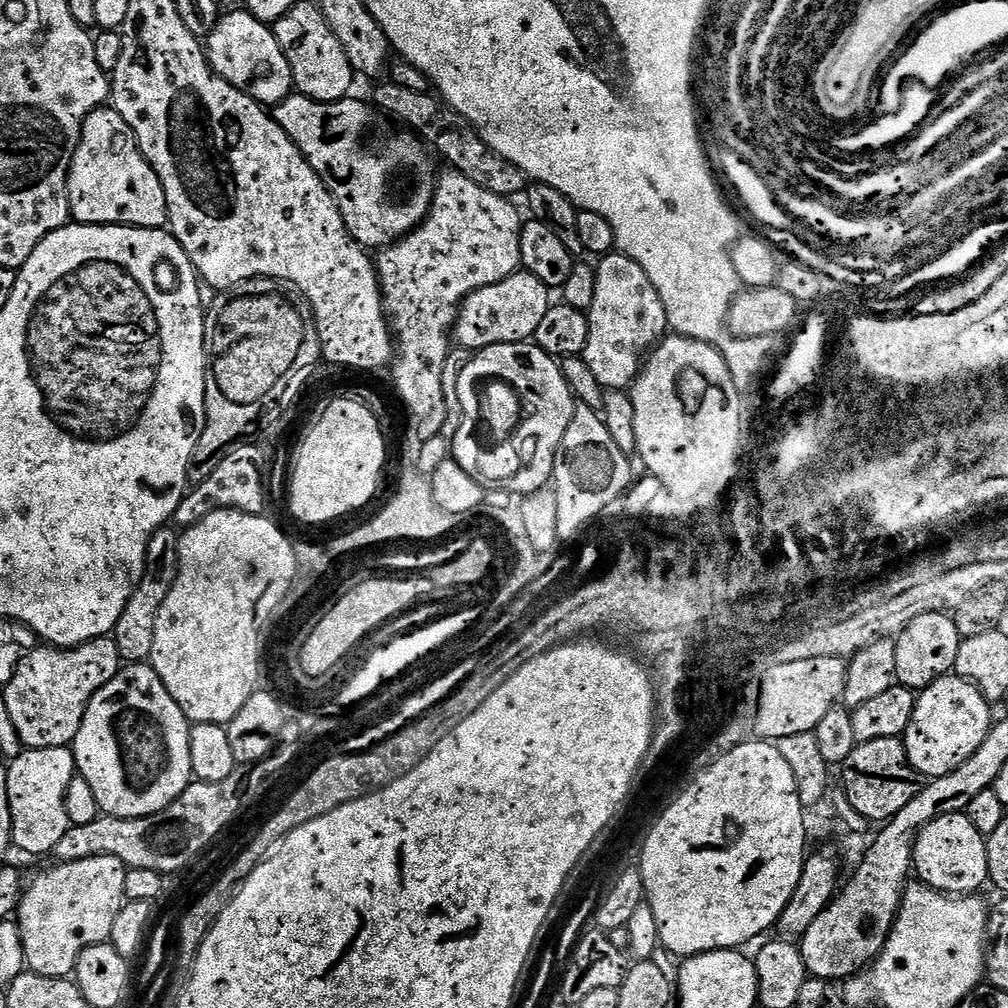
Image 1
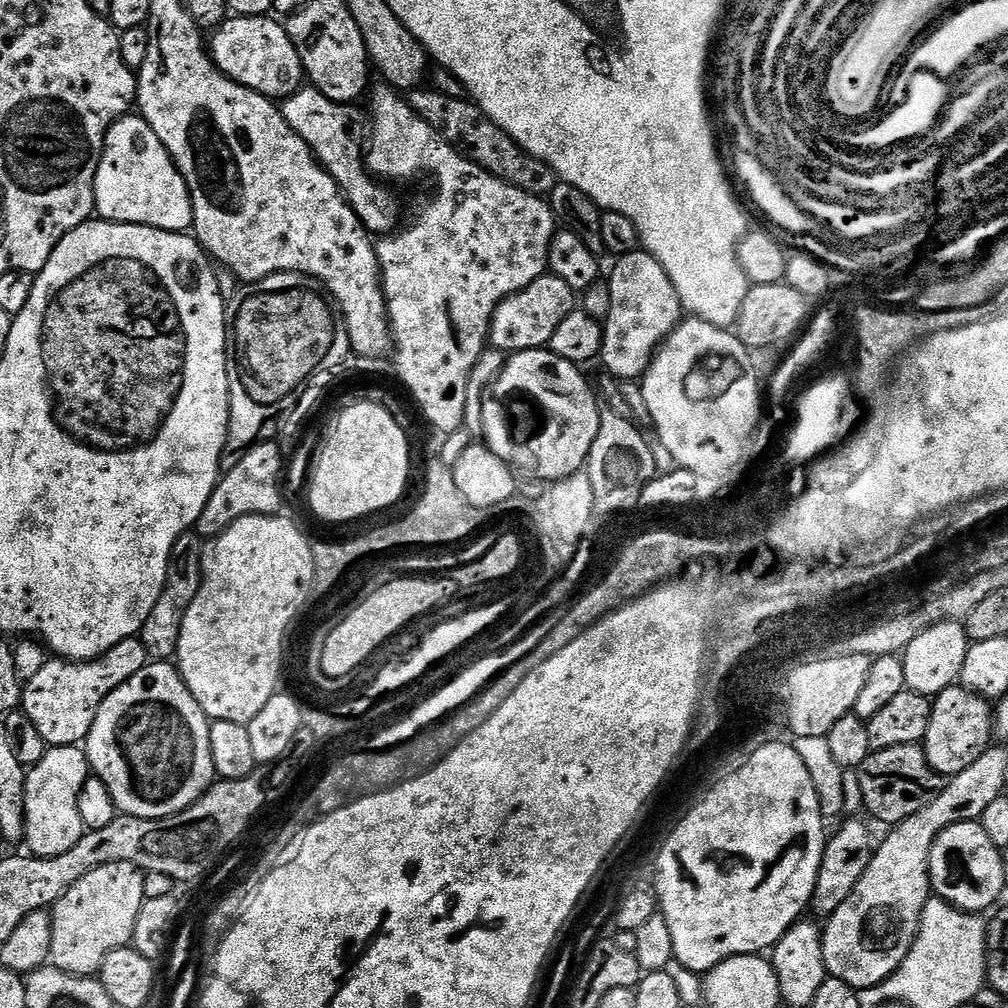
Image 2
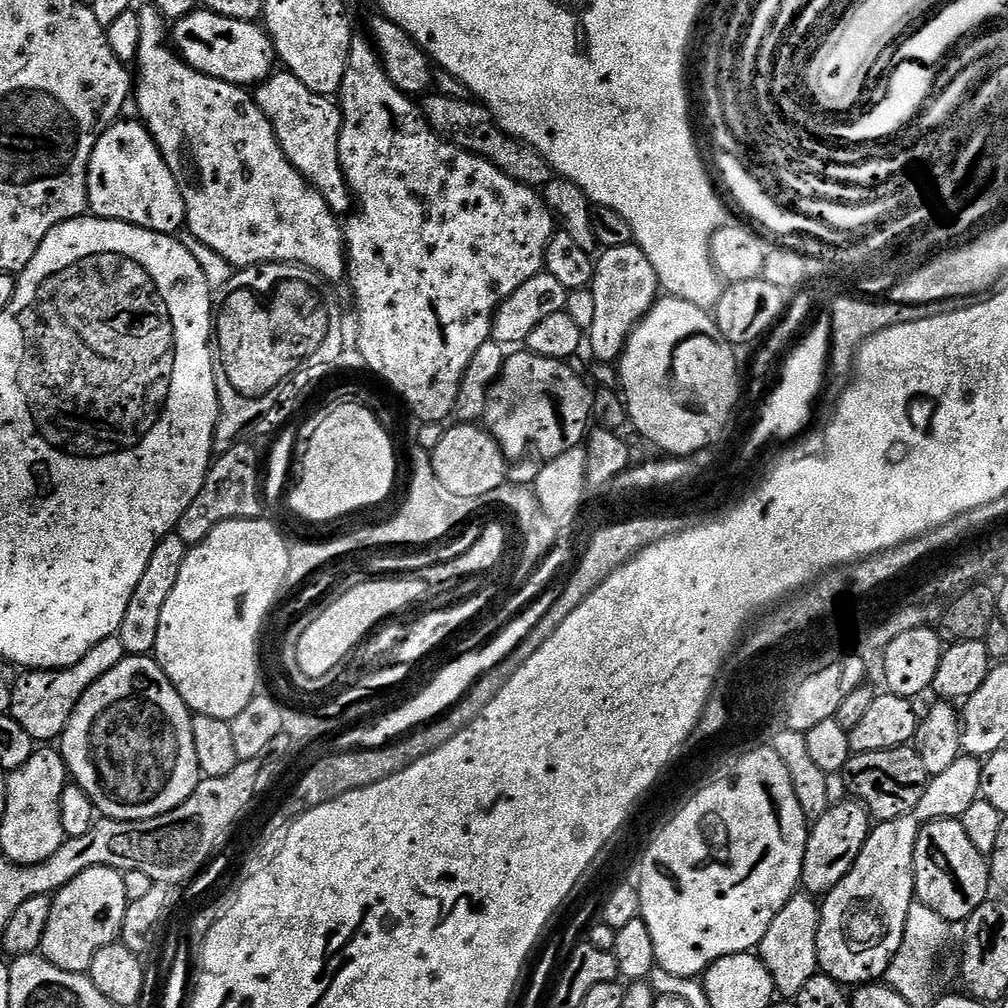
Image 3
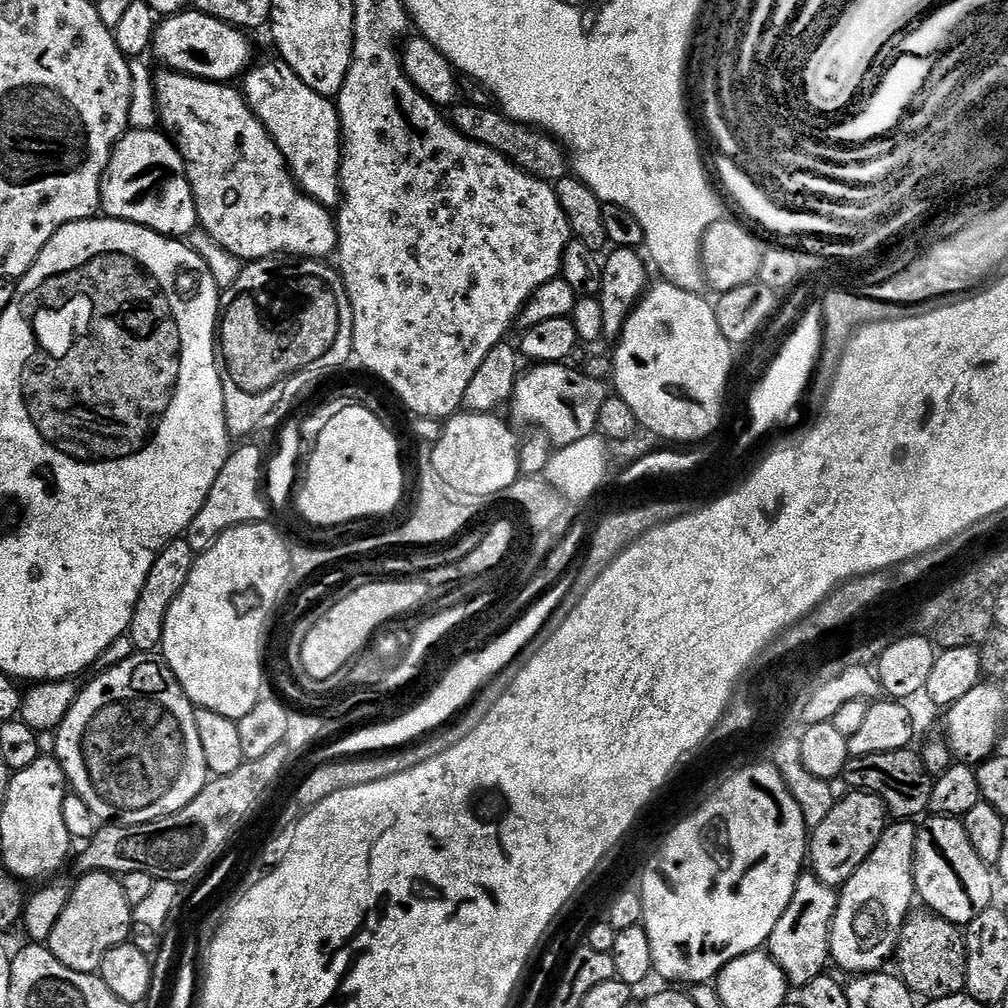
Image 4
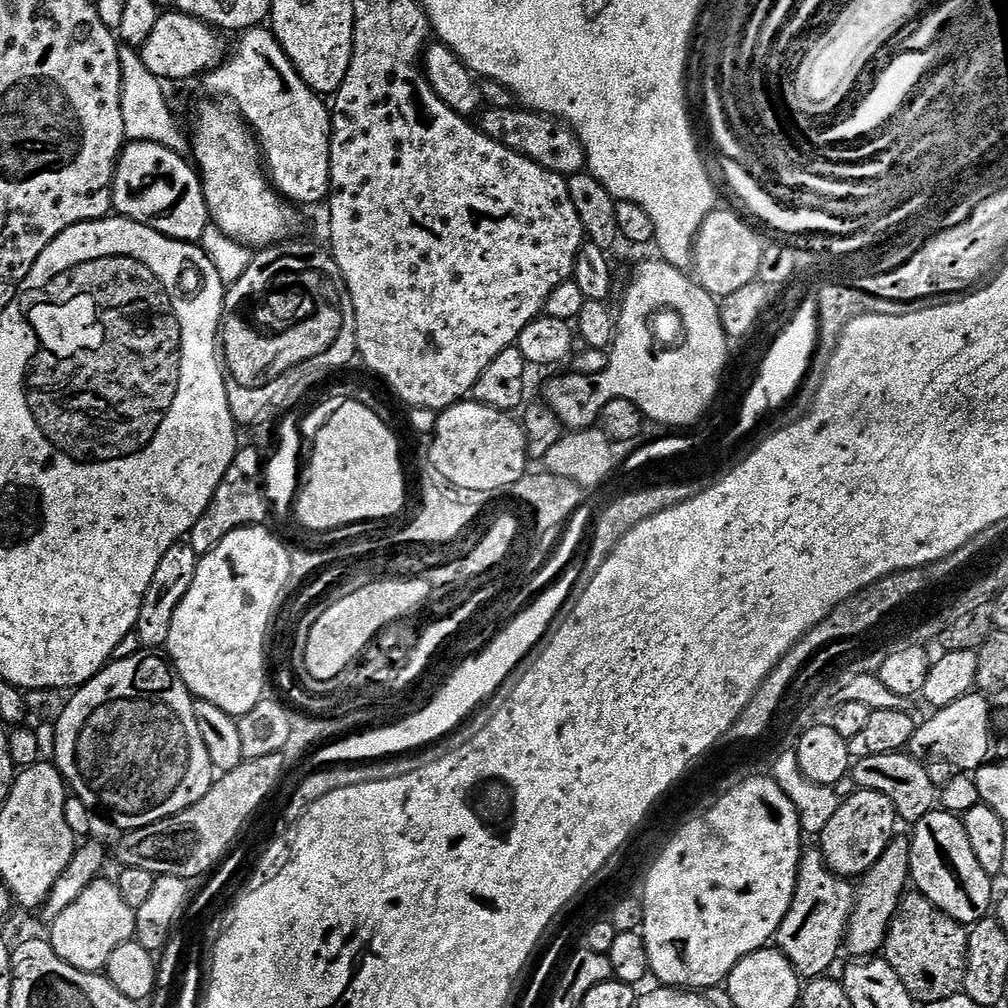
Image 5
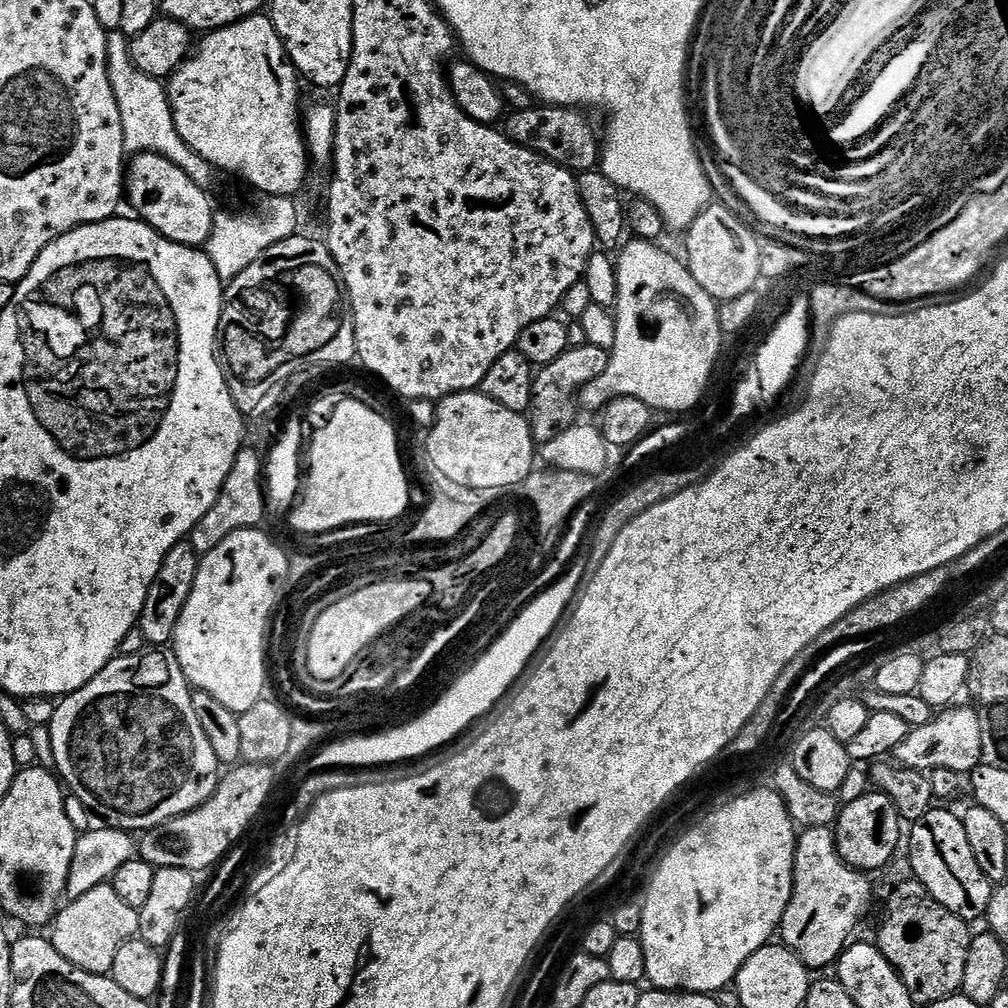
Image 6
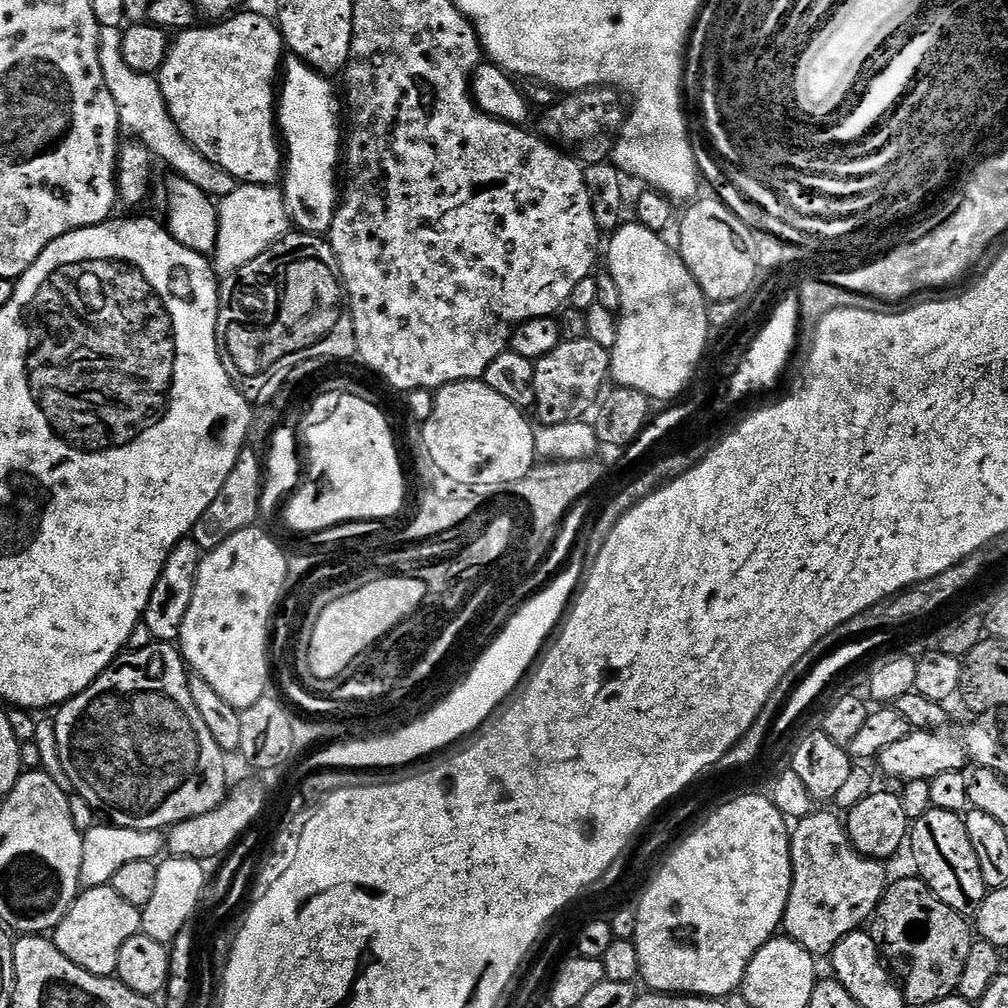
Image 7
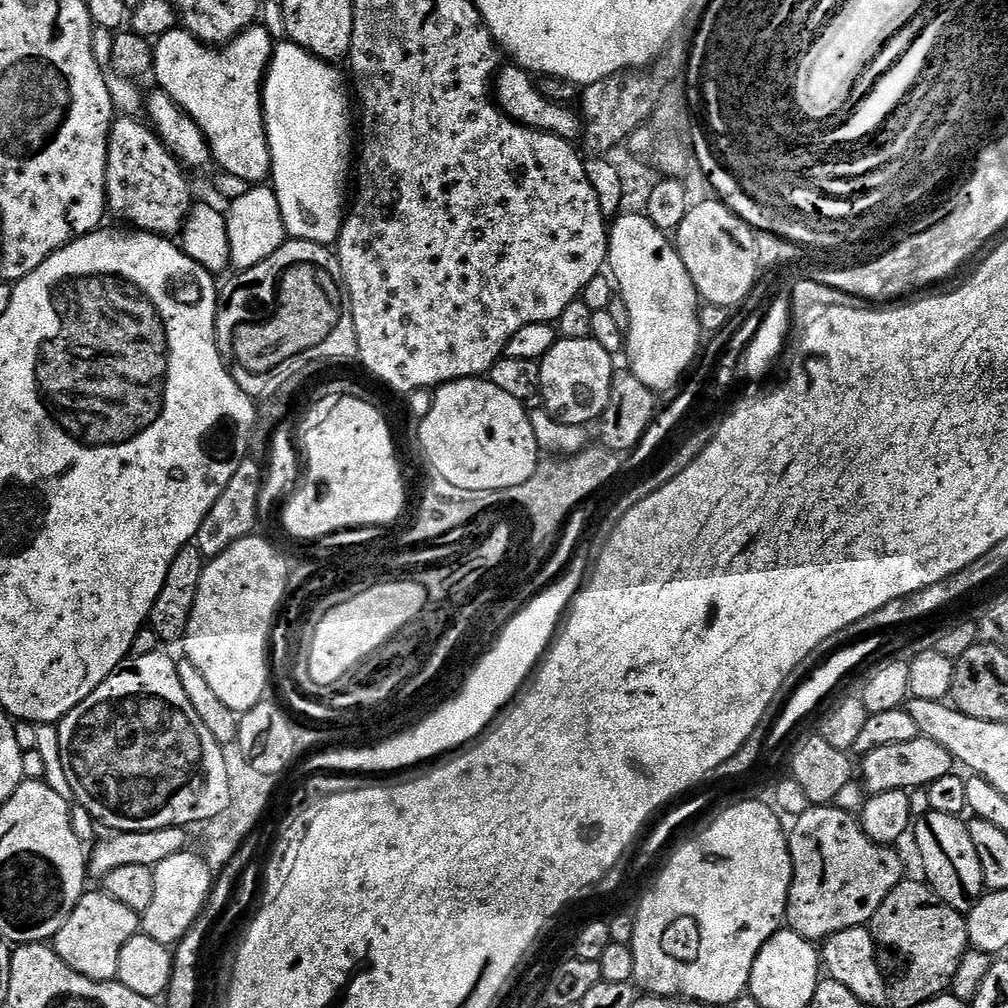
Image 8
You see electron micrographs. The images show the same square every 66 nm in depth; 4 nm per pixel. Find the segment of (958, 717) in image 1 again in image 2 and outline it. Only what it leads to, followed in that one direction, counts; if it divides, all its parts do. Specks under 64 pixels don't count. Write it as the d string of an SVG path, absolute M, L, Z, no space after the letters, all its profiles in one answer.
M963 686L943 688L931 701L923 733L922 751L925 762L941 776L951 778L958 775L968 765L968 761L977 755L981 747L979 744L984 740L988 704L987 699L969 692Z

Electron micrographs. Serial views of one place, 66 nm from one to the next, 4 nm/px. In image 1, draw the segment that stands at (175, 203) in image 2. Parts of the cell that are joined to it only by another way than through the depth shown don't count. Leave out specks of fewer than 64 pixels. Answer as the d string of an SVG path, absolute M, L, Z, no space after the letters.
M111 106L98 107L84 119L80 145L68 172L68 210L78 224L122 224L130 228L164 228L168 224L166 190L140 152L130 126Z

